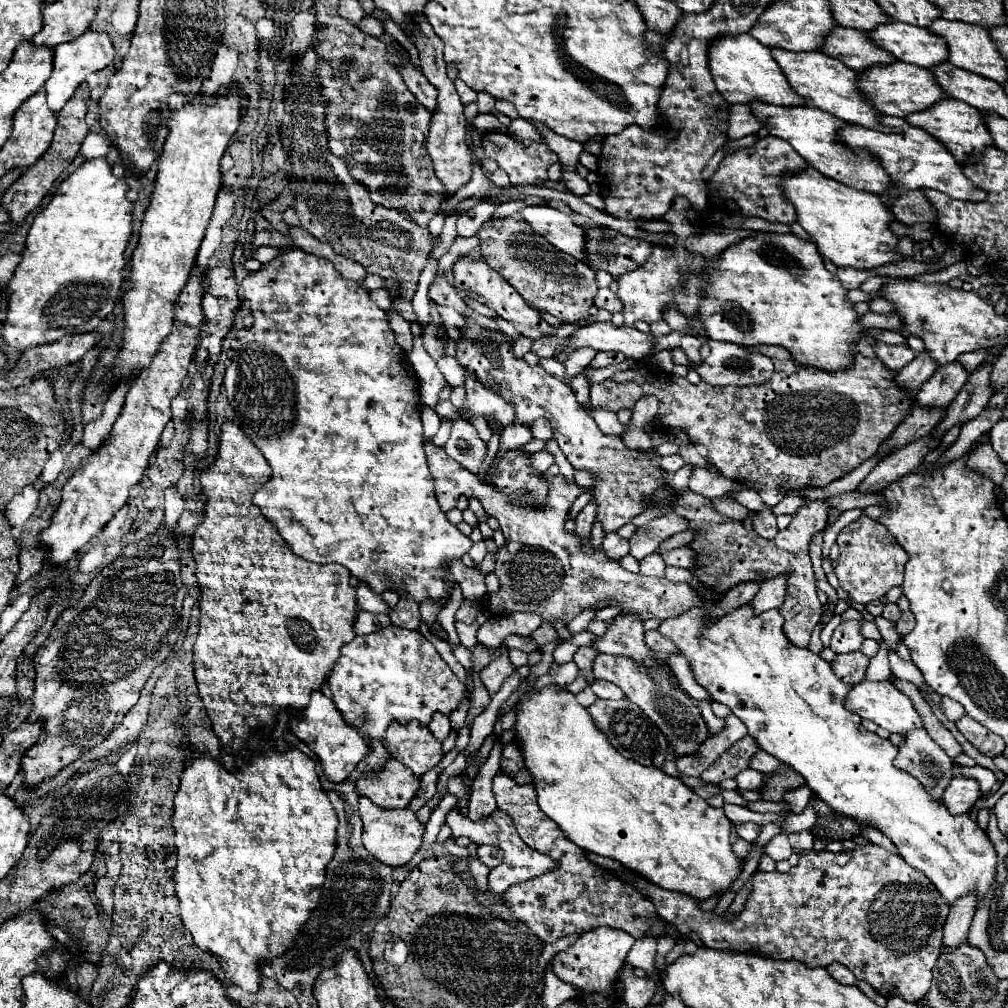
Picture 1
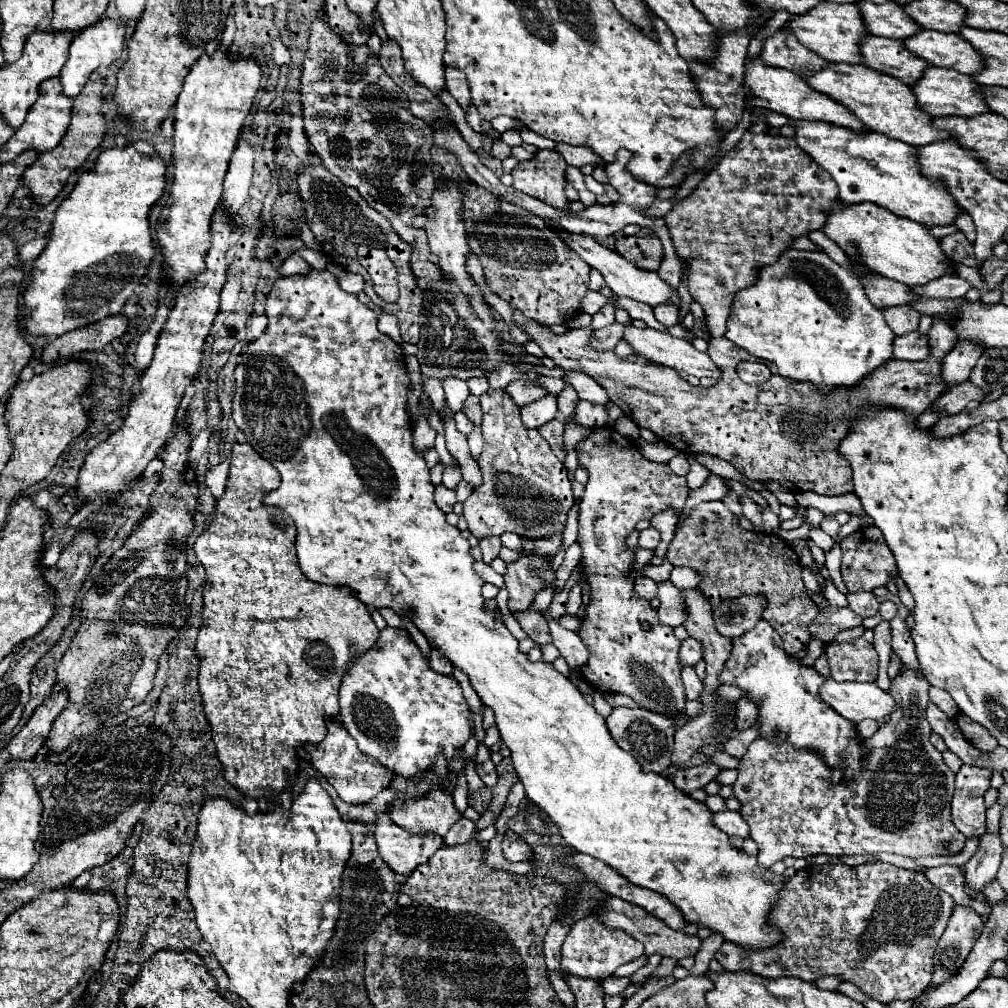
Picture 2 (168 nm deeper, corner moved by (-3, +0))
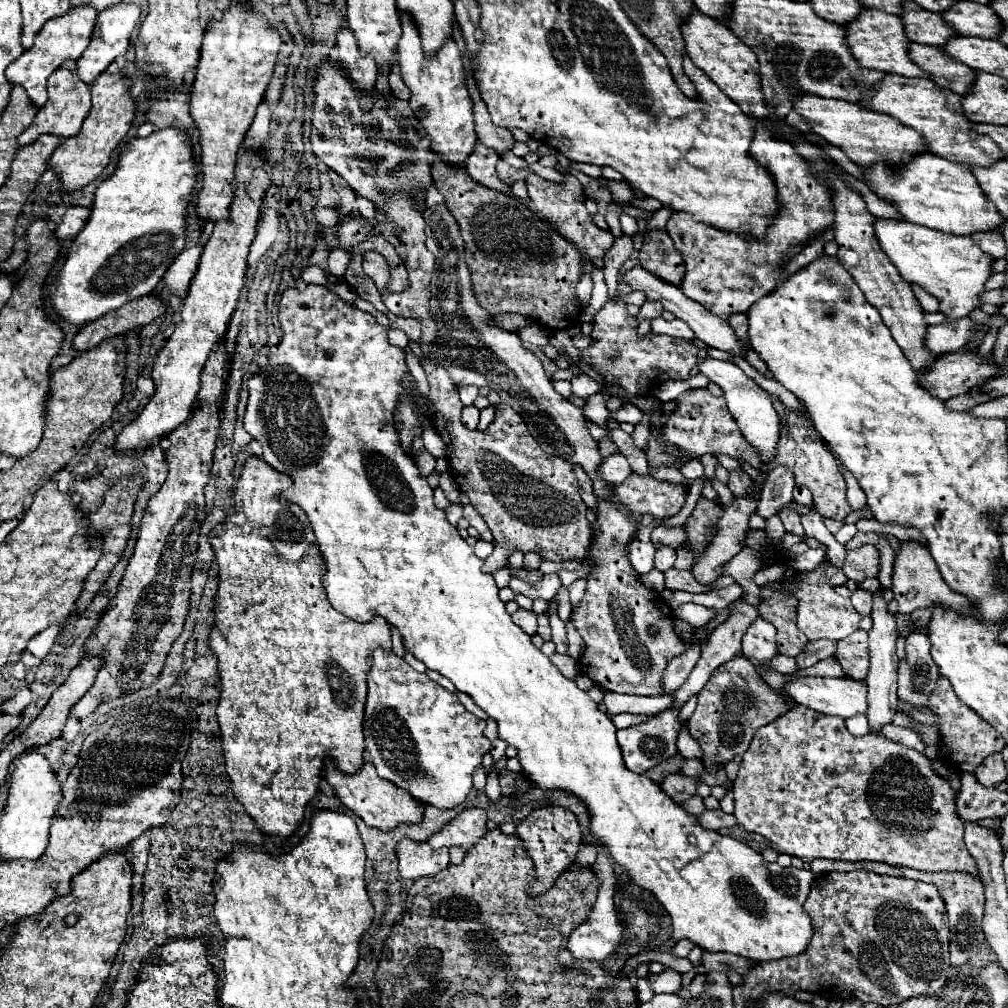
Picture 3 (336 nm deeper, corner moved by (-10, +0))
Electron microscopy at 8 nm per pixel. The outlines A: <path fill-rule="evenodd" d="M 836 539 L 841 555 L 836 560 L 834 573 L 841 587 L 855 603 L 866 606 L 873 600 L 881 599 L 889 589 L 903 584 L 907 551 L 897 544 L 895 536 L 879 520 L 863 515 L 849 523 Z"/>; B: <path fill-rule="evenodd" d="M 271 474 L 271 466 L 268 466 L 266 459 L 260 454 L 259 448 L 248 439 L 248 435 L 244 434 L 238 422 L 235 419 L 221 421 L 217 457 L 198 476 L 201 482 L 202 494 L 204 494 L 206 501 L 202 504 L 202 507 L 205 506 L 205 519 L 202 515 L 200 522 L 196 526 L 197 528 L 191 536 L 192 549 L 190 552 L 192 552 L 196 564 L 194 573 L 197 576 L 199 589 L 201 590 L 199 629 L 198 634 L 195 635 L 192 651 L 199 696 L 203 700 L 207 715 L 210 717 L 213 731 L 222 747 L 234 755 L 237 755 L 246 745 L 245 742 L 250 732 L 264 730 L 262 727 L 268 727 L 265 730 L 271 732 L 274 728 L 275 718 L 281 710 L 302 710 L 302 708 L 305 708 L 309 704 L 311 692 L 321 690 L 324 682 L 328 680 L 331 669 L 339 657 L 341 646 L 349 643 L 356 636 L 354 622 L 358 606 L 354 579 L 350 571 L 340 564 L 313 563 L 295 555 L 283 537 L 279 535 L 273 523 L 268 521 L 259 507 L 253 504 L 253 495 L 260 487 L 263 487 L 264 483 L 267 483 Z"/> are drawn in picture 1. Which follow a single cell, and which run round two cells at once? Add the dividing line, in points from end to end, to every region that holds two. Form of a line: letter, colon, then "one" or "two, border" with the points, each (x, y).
A: one
B: one

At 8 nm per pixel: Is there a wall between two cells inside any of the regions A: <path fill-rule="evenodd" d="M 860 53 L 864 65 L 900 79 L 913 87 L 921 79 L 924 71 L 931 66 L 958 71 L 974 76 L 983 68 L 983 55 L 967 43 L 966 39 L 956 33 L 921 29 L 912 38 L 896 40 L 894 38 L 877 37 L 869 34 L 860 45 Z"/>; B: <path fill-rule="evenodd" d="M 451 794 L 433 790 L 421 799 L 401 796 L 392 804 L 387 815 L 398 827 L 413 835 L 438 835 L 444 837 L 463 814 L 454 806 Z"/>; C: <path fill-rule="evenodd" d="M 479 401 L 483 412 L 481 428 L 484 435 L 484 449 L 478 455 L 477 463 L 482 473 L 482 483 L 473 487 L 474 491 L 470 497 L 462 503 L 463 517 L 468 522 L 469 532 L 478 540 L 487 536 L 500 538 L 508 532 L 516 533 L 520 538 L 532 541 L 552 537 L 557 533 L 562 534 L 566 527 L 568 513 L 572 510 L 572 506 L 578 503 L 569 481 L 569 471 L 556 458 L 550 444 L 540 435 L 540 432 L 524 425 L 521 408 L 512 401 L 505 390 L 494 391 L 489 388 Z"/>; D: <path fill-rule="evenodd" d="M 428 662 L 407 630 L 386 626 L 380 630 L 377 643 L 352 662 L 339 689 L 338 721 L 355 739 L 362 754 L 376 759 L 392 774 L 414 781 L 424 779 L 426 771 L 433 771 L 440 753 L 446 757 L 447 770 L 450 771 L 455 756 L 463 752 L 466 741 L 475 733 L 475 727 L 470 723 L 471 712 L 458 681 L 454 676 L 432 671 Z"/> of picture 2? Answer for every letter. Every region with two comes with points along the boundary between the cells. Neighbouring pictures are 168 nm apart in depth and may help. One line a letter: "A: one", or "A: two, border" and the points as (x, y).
A: two, border (903, 40), (902, 42), (905, 46), (921, 56), (930, 66)
B: one
C: one
D: one

